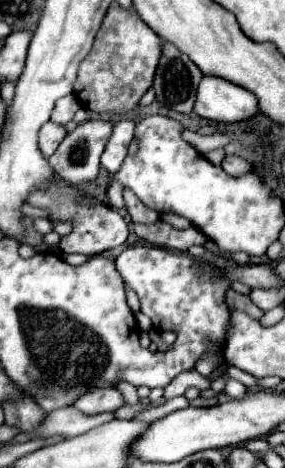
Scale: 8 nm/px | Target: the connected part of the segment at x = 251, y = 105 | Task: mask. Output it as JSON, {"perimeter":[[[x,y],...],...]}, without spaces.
{"perimeter":[[[203,77],[195,101],[197,115],[215,123],[241,123],[259,113],[253,93],[219,77]]]}

